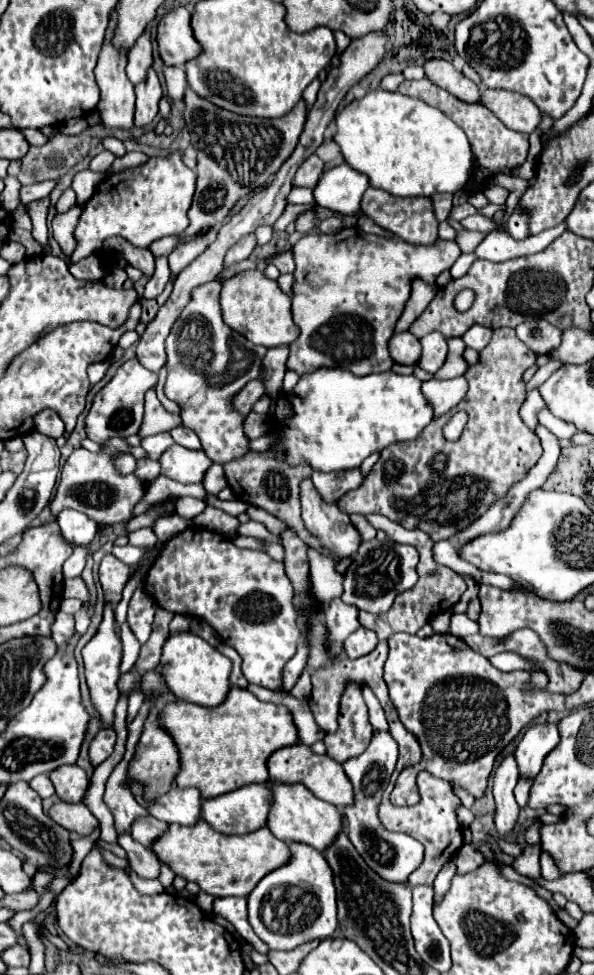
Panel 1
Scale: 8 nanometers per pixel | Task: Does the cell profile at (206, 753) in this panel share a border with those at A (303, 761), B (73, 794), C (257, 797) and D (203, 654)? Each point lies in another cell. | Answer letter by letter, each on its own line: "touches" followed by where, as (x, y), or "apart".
A: touches (274, 751)
B: apart
C: touches (233, 789)
D: touches (204, 705)

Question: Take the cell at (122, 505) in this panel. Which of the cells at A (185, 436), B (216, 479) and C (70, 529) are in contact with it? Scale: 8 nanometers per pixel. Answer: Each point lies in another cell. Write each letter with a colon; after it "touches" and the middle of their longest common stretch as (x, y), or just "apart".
A: apart
B: apart
C: touches (79, 511)

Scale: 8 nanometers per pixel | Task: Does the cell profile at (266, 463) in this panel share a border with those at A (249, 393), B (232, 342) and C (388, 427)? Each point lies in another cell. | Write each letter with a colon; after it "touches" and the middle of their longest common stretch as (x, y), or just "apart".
A: apart
B: touches (234, 457)
C: touches (287, 464)

